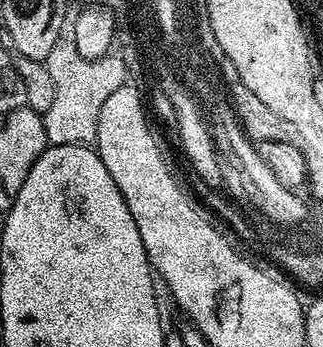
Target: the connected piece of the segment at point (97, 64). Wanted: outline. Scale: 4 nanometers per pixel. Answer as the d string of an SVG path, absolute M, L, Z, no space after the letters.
M59 39L48 51L46 56L46 66L48 75L52 75L52 88L56 90L52 94L52 107L42 114L46 139L50 145L88 145L93 146L98 140L98 124L100 123L100 111L104 107L104 102L108 100L108 95L116 91L120 86L127 84L127 71L122 59L118 55L107 55L88 59L80 55L80 51L75 47L73 40Z

